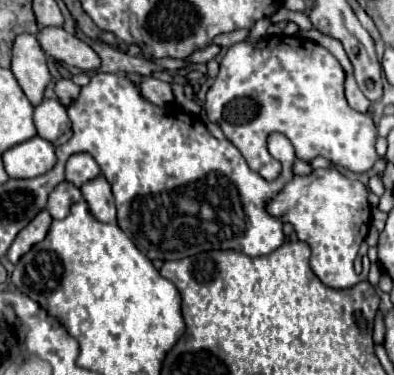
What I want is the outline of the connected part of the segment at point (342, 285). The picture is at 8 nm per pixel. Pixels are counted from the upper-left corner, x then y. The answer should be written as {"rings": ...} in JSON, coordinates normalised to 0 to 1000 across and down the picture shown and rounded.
{"rings":[[[805,448],[779,469],[744,469],[723,501],[678,539],[678,565],[713,592],[744,597],[754,635],[789,656],[789,715],[825,763],[881,773],[931,747],[931,683],[921,683],[921,725],[901,731],[896,720],[901,688],[911,683],[911,656],[942,597],[931,496],[911,480],[881,475],[855,448]]]}

